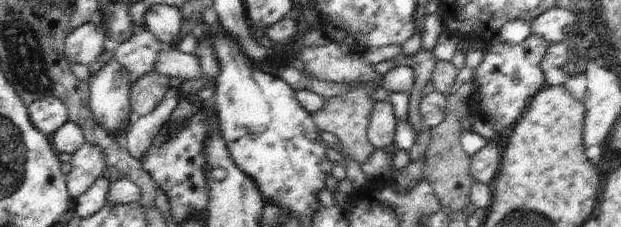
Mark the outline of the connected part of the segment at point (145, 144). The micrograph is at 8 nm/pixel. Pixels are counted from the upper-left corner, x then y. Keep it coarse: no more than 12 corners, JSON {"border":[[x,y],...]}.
{"border":[[167,89],[153,111],[133,119],[125,135],[129,157],[143,163],[169,121],[179,91]]}

